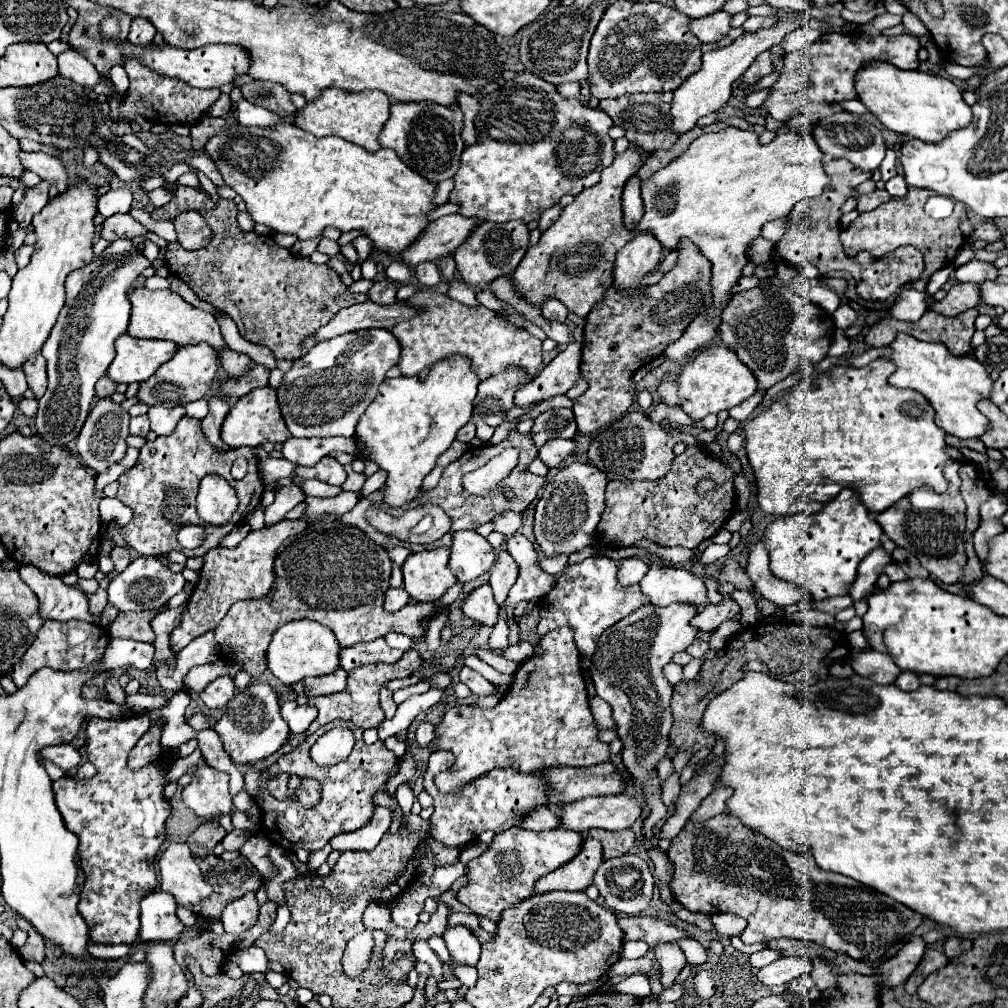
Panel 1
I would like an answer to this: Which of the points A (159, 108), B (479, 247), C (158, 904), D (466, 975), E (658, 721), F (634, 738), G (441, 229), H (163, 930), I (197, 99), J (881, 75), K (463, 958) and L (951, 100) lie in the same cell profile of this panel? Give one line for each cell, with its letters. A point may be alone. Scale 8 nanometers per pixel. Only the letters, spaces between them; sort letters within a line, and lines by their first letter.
A I
B
C H
D
E F
G
J L
K

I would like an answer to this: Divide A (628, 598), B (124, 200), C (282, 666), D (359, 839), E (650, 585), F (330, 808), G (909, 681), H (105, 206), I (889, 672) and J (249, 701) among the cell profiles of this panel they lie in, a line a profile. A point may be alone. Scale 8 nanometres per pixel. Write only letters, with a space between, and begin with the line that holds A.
A
B H
C
D
E
F
G
I
J

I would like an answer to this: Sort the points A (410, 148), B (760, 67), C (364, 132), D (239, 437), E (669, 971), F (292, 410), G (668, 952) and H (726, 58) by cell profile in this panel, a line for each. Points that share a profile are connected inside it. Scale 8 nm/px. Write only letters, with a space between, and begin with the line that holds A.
A
B
C
D
E G
F
H

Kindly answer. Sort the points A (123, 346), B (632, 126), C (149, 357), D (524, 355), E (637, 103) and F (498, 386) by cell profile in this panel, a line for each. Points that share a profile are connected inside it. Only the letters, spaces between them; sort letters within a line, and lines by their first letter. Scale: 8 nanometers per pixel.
A C
B E
D
F

